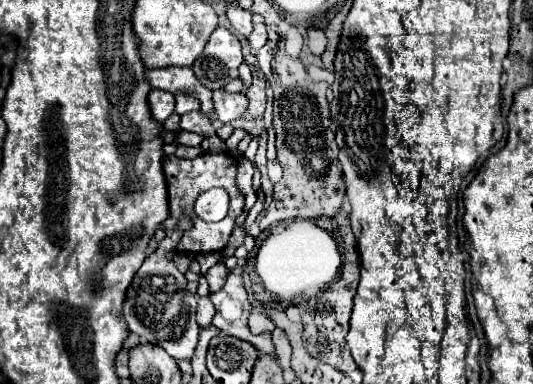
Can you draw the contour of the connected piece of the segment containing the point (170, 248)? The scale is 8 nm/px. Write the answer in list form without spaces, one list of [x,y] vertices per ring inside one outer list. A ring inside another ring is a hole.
[[[168,231],[164,241],[158,243],[158,249],[146,257],[132,285],[128,287],[128,295],[124,301],[124,319],[130,331],[136,333],[142,341],[160,345],[174,359],[192,359],[200,335],[200,327],[196,323],[198,295],[186,289],[188,281],[184,273],[180,273],[174,265],[178,241],[180,233]]]

